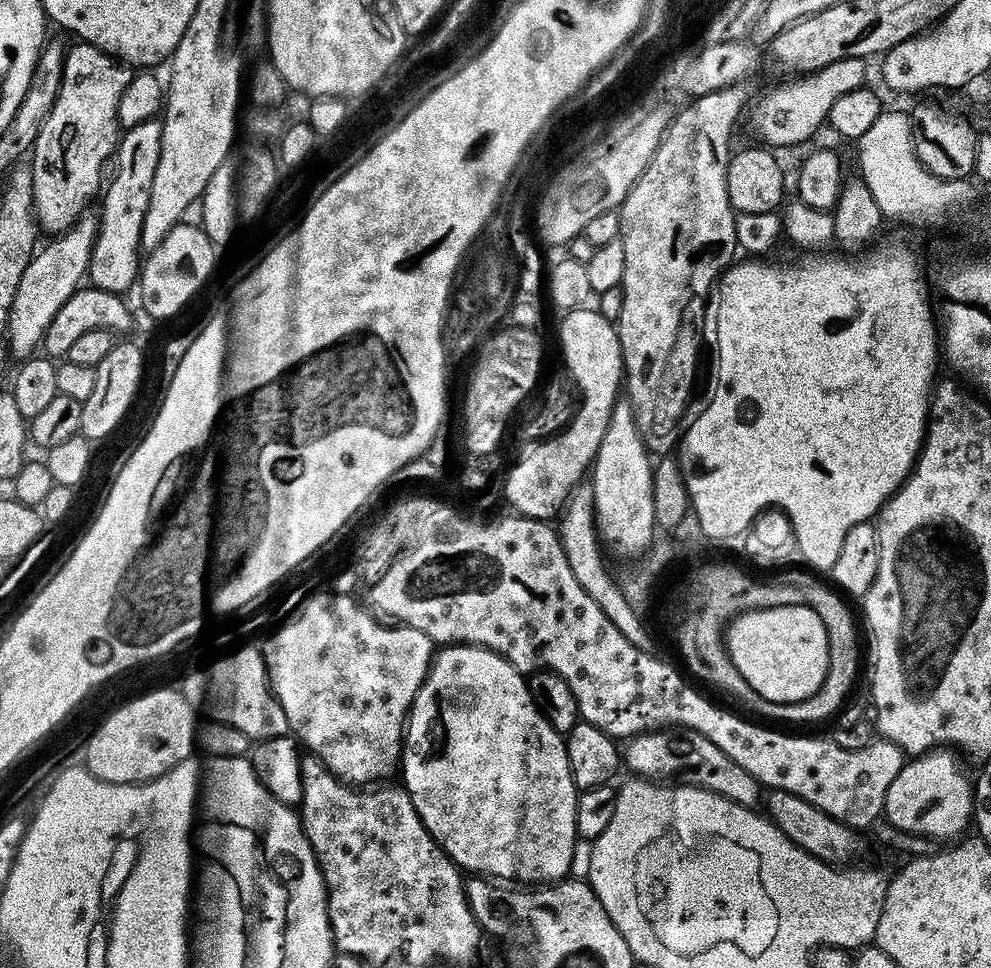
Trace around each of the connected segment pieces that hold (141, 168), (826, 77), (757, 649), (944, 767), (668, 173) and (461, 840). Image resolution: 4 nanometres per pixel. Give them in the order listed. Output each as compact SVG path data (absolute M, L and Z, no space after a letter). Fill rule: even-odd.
M153 118L136 124L127 129L121 135L120 143L114 153L114 165L116 164L116 173L112 176L112 181L107 181L106 187L102 192L102 201L104 205L98 209L99 229L95 246L91 252L91 262L88 265L89 283L98 289L121 295L127 293L127 289L135 285L140 271L140 238L142 222L146 218L146 206L150 206L150 186L154 186L154 170L158 167L158 158L160 157L160 143L162 142L161 121Z
M841 58L816 72L809 72L803 78L792 78L789 84L780 84L768 92L756 104L752 112L752 128L768 146L777 144L780 150L788 150L791 144L804 144L820 127L825 127L830 106L854 90L865 87L868 68L861 58Z
M780 602L777 608L768 608L772 606L761 606L740 613L739 616L733 616L726 628L726 643L728 645L728 657L731 658L733 666L738 670L740 679L745 680L757 696L766 698L770 702L778 702L779 704L797 704L800 700L810 700L817 695L816 692L820 687L825 687L826 681L830 676L830 628L826 623L825 617L821 613L816 612L813 608L808 607L803 602L797 604L784 604L788 602Z
M939 748L907 761L887 790L882 813L885 821L901 833L932 840L959 837L974 814L974 784L954 755L949 749Z
M743 83L697 96L680 113L675 113L668 131L636 185L620 205L619 240L626 250L626 270L622 287L625 297L616 333L622 346L624 384L632 380L632 393L626 396L632 405L636 429L645 441L668 440L677 435L684 407L692 396L696 363L700 360L700 327L704 324L704 299L733 263L736 252L737 213L727 197L727 168L730 159L728 139L732 127L748 100Z
M453 644L444 646L435 653L428 676L422 682L418 694L412 703L412 710L404 730L404 747L400 758L399 771L404 772L402 787L414 802L414 810L422 818L429 834L435 838L442 851L448 855L456 867L468 874L479 874L485 878L499 878L501 881L529 880L532 886L540 886L545 882L559 882L569 875L572 868L572 855L576 852L578 837L576 835L576 797L578 789L564 745L565 737L546 722L544 715L538 710L532 692L528 688L525 673L519 672L509 660L492 652L488 648L478 648L471 644ZM428 748L444 748L437 756L428 760Z

